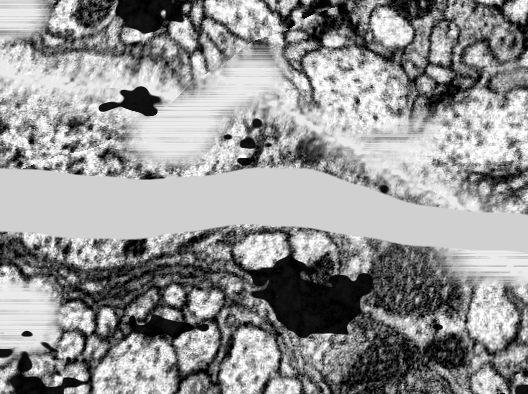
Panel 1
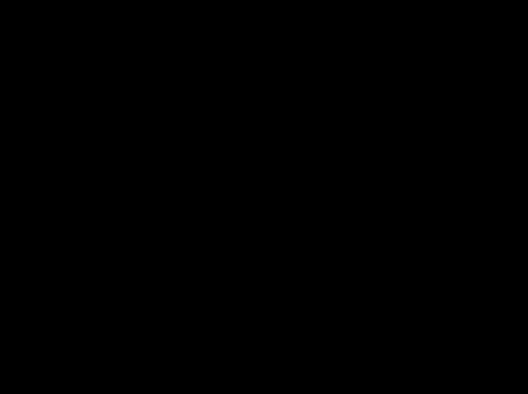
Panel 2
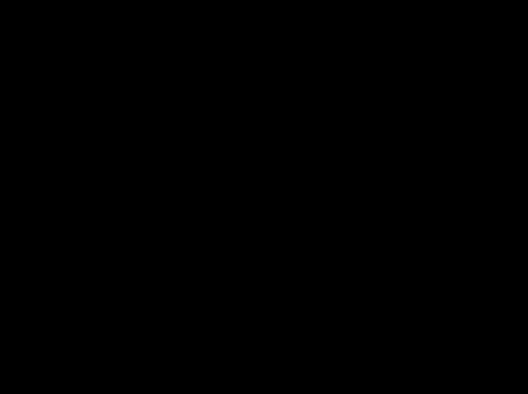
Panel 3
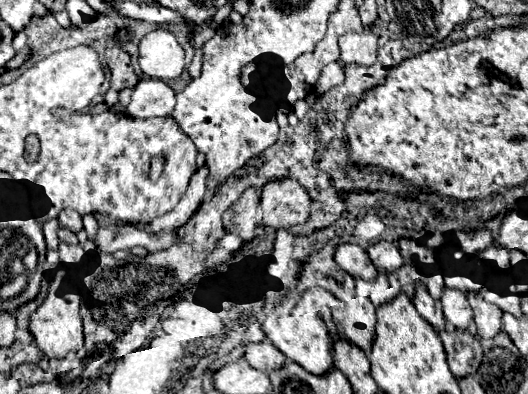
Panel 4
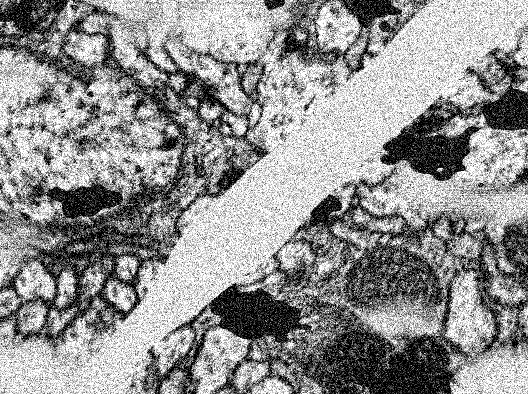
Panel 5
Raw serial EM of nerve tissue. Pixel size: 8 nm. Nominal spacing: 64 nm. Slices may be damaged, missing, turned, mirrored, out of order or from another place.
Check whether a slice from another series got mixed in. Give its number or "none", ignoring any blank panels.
none

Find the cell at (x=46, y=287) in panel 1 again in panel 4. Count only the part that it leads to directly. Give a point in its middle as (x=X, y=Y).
(x=514, y=234)

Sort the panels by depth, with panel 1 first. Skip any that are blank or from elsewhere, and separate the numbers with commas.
1, 5, 4

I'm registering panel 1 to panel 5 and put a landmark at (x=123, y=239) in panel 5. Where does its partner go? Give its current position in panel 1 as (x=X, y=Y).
(x=174, y=267)

